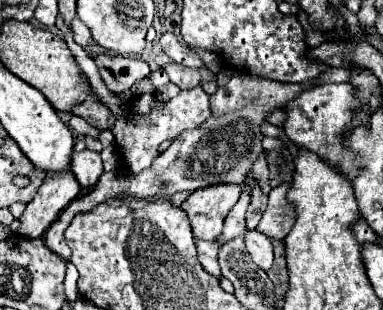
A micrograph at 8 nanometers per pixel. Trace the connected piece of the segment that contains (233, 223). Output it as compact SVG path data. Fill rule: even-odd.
M242 193L242 197L236 203L236 207L228 213L228 217L224 221L224 229L222 229L220 237L216 239L216 243L222 245L222 243L230 241L232 237L238 237L238 235L244 235L246 233L246 229L244 229L246 209L248 209L248 193Z

